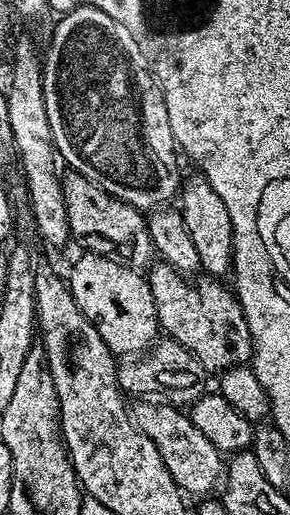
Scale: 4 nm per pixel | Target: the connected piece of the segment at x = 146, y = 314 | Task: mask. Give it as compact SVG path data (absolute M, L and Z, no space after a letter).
M86 251L73 264L67 283L81 313L99 330L99 338L117 358L132 358L148 349L158 339L159 325L155 298L148 279L138 269L100 252Z

